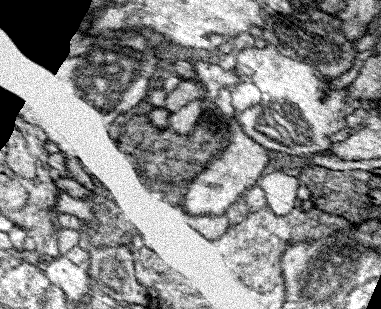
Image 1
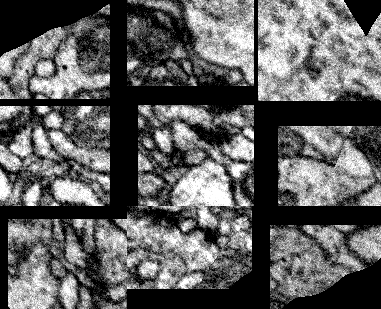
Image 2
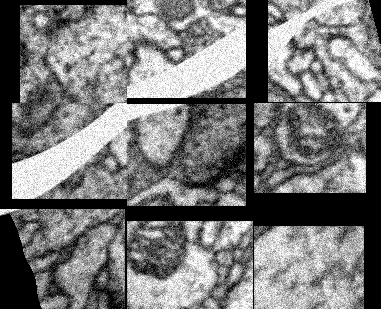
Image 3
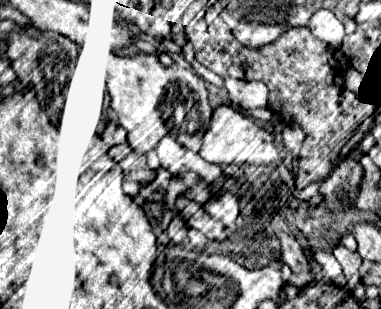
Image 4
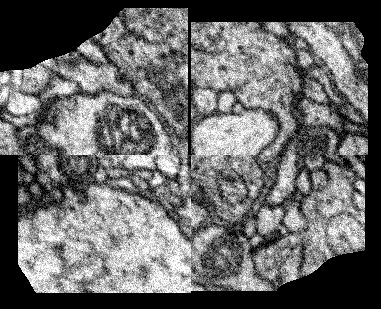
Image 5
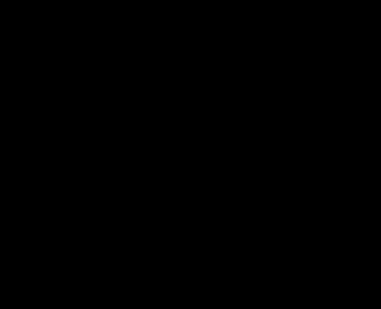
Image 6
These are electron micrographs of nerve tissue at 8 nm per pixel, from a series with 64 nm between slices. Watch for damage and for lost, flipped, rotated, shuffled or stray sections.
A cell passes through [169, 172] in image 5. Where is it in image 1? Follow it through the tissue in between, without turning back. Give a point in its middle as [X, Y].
[244, 94]

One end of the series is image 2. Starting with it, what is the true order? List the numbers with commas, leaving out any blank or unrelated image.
2, 4, 1, 3, 5

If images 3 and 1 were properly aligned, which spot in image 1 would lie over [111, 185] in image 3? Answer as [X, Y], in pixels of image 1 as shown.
[313, 182]

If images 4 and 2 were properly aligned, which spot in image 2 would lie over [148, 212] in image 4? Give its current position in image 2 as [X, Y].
[208, 71]

